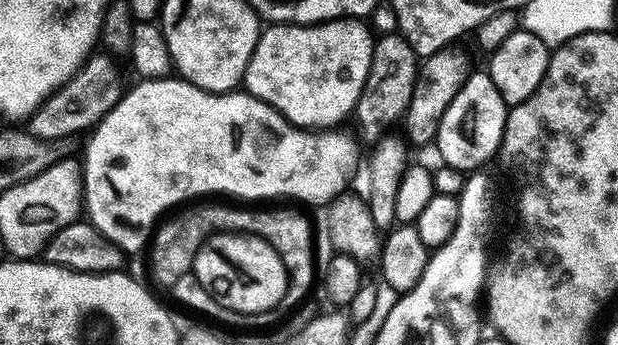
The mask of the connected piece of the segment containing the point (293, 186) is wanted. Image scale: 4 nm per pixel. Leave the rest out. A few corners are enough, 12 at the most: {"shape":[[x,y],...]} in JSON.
{"shape":[[140,79],[81,156],[125,254],[206,192],[327,206],[353,137]]}

